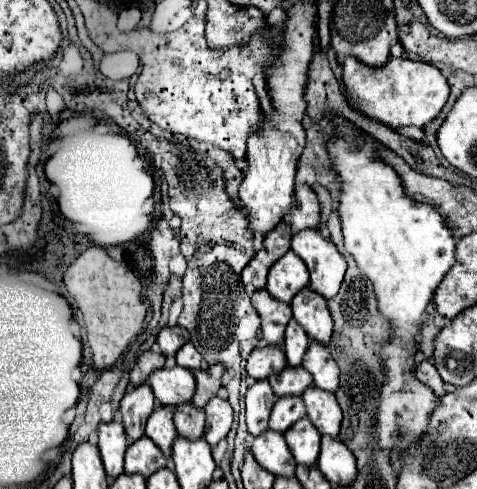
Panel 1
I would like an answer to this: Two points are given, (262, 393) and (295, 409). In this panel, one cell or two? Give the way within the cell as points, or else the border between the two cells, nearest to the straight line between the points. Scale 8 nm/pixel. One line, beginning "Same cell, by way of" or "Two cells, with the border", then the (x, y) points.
Two cells, with the border (269, 427), (269, 417), (272, 413), (272, 408), (274, 407), (274, 404), (277, 402), (277, 397)

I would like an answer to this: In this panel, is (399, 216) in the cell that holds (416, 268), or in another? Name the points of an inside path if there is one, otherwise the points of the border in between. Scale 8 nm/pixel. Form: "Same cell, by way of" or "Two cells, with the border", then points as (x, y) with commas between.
Same cell, by way of (404, 252)

